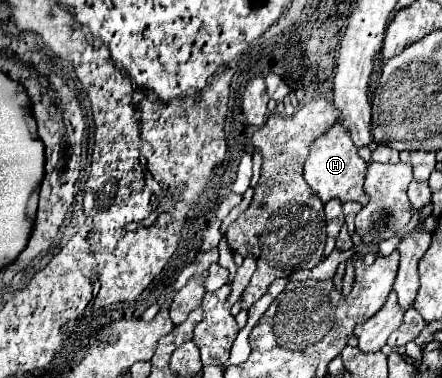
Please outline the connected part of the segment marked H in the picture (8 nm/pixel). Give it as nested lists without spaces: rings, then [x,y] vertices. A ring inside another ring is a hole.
[[[336,123],[330,127],[324,135],[320,135],[310,149],[310,155],[304,165],[304,179],[310,185],[310,189],[322,199],[322,203],[328,203],[330,199],[346,201],[358,201],[362,205],[368,203],[368,195],[364,191],[364,179],[366,179],[366,163],[358,157],[358,149],[350,139],[350,133]]]

